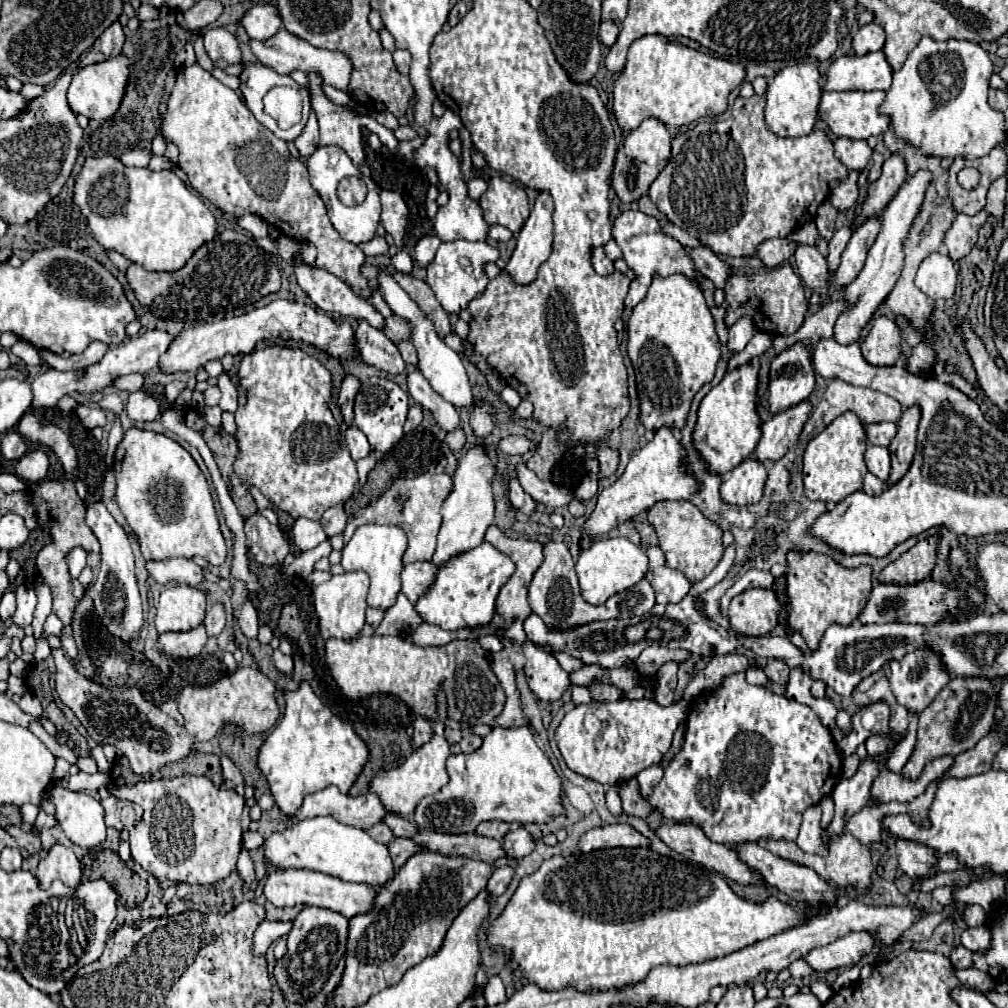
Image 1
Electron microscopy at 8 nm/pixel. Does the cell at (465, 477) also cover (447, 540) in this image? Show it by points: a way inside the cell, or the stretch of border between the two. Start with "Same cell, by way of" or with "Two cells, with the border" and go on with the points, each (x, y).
Same cell, by way of (458, 522)

